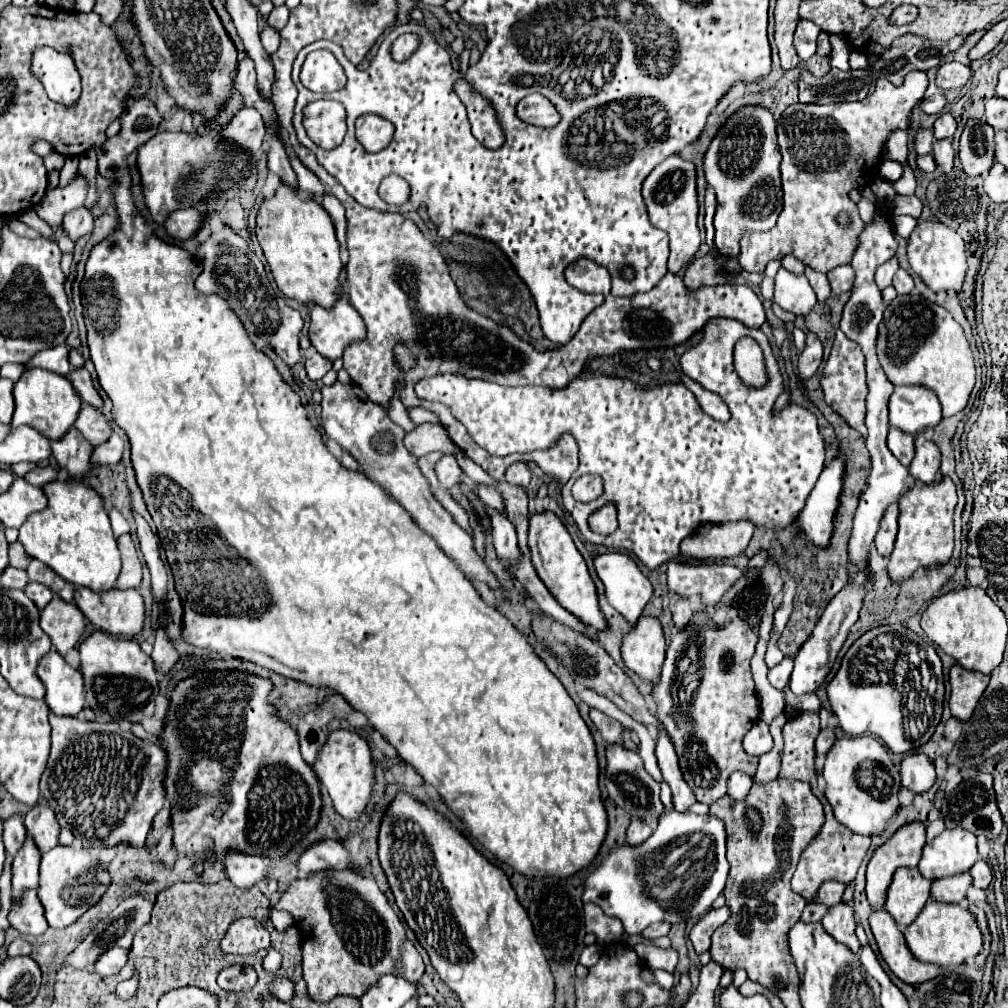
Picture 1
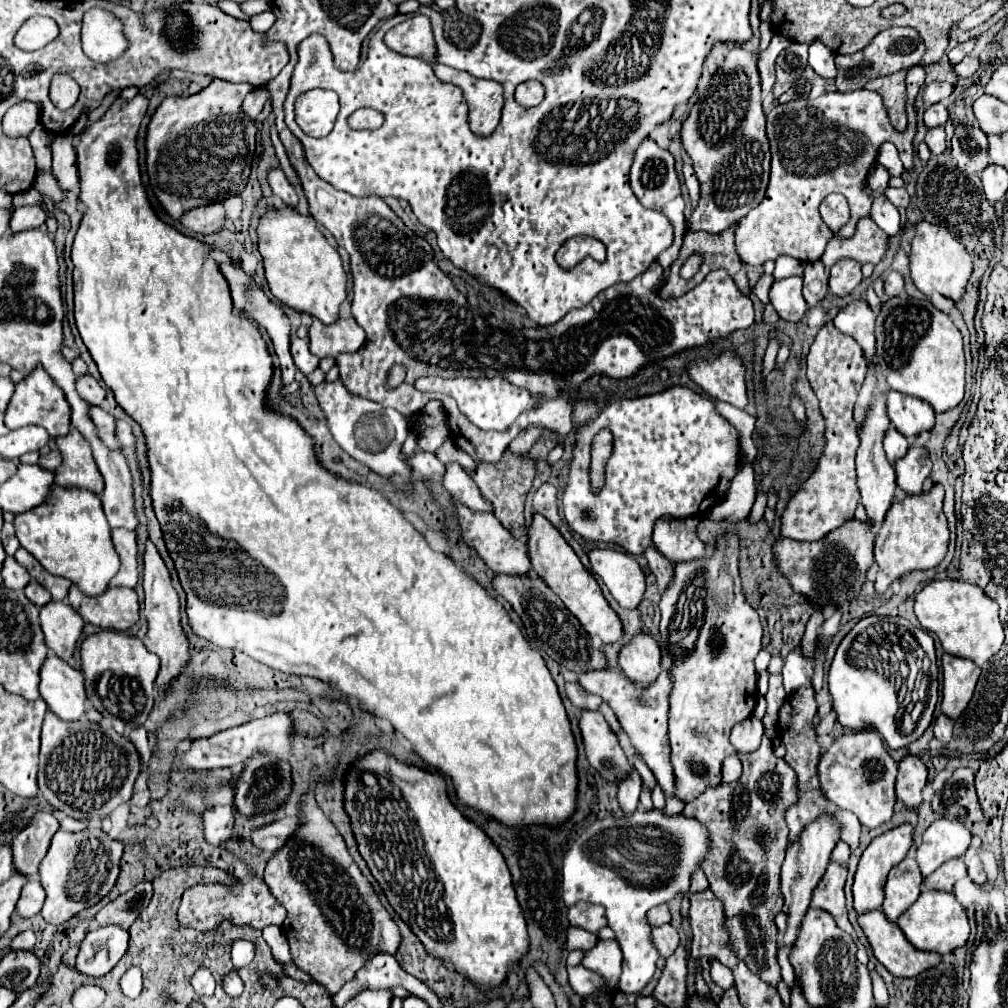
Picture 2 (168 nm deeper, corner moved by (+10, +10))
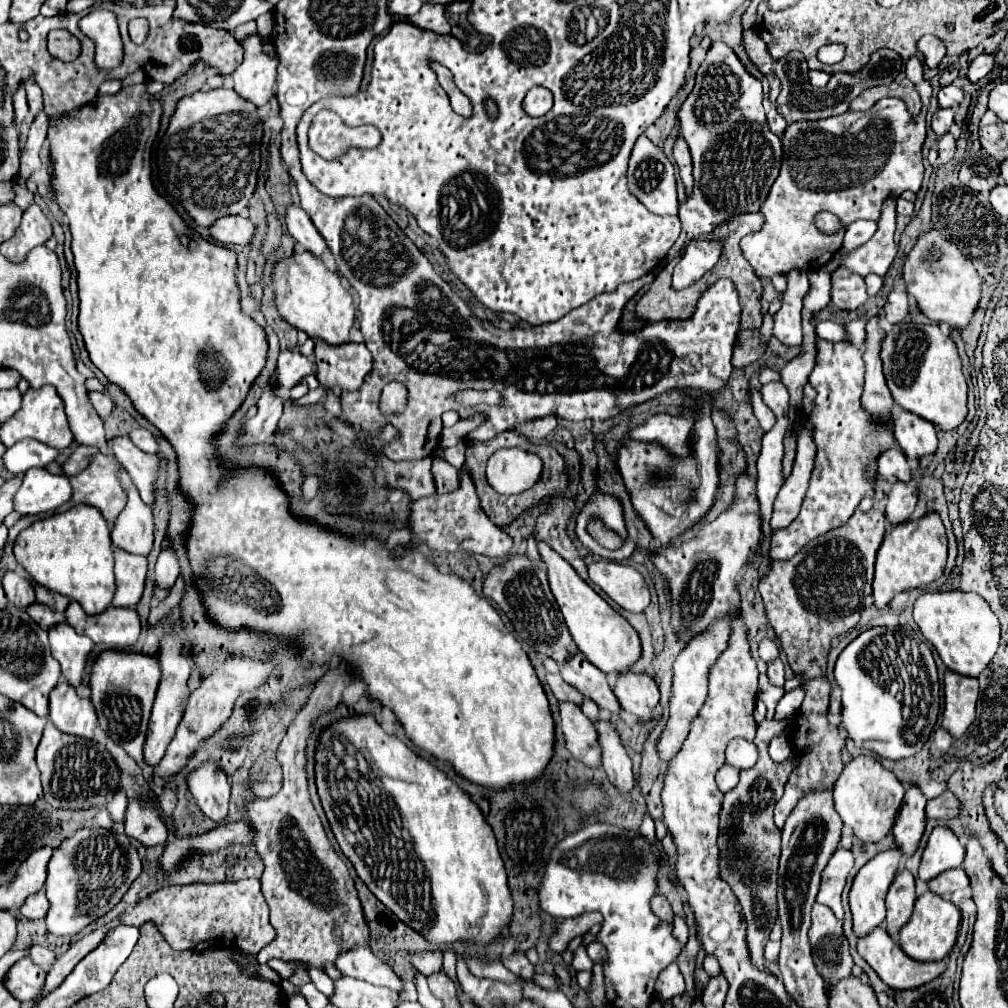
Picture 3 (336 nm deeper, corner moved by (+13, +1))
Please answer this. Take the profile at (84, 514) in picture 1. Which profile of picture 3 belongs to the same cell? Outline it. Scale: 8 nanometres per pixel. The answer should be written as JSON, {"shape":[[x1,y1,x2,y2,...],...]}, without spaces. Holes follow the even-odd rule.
{"shape":[[77,505,23,529,15,539,13,553,37,583,79,601,87,615,95,615,111,605,115,591,109,533,109,523,95,507]]}

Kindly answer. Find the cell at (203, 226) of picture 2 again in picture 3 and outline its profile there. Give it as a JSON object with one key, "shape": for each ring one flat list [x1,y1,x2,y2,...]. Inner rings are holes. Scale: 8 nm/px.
{"shape":[[227,215,209,227,209,241,219,245,247,245,253,235,253,223,245,215]]}

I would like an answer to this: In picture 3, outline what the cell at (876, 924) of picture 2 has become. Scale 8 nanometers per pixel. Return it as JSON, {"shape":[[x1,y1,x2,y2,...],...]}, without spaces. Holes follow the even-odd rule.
{"shape":[[883,925,873,929,867,937,861,937,857,941,857,951,873,967,873,971,893,989,915,989,919,985,925,985,925,983,933,981,935,977,939,977,945,971,945,963,943,961,921,963,921,961,915,961,915,959,907,957,903,953,903,949,899,947,899,943,889,937,889,933,883,929]]}

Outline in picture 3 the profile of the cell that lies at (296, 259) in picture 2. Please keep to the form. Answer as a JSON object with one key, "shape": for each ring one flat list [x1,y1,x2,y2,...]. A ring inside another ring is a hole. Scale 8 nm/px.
{"shape":[[293,251,289,259,283,257,275,263,271,281,275,289,275,307,283,321,331,345,349,341,349,329,353,327,355,319,353,299,341,285,339,275,329,271,319,257,315,257,311,251]]}

